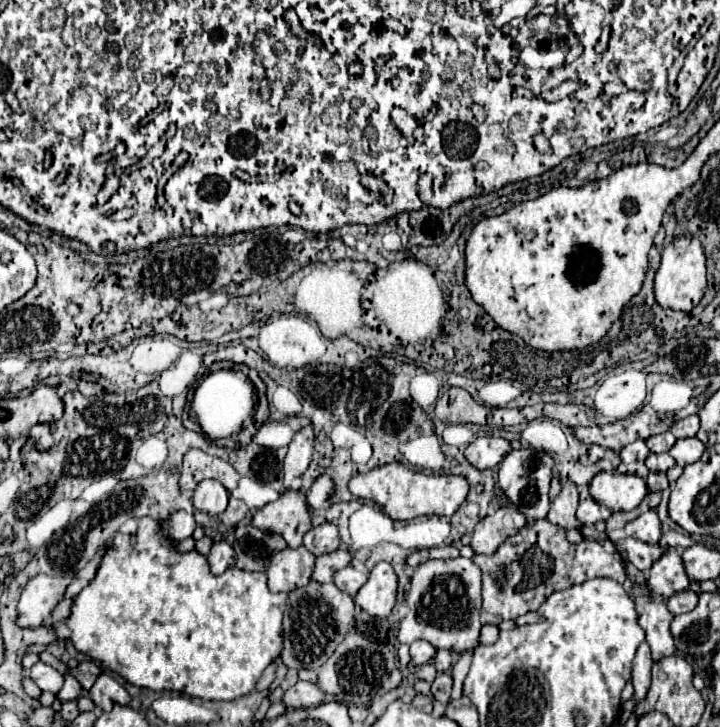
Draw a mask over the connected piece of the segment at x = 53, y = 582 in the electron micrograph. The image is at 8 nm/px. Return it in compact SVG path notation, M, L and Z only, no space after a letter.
M44 573L32 577L26 583L20 603L16 607L16 625L24 629L42 627L50 619L54 607L64 599L64 593L70 583L72 577L50 577Z

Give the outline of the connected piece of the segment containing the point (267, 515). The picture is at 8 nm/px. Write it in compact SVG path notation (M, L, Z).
M300 491L282 493L274 503L254 513L252 525L260 531L282 535L288 547L300 547L304 533L312 527L306 497Z

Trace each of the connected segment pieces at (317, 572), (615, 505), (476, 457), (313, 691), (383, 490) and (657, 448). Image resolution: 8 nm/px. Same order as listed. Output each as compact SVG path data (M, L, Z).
M336 549L332 553L326 553L326 555L320 555L316 557L316 565L314 565L314 573L312 573L312 581L318 581L318 583L328 583L332 581L332 575L350 565L350 553L346 549Z
M602 471L590 481L590 495L610 511L632 511L648 495L648 487L642 477Z
M478 437L476 441L472 441L466 451L464 457L470 461L470 465L474 465L476 469L492 469L496 467L500 461L504 461L504 457L512 451L510 443L506 439L496 439L496 437Z
M298 681L294 687L290 687L286 693L284 693L284 703L294 707L294 709L300 709L300 707L316 707L324 701L324 691L316 685L316 683L310 683L310 681Z
M398 461L360 473L348 483L354 497L378 503L394 521L410 521L422 515L452 515L468 495L468 481L460 475L426 475L404 467Z
M666 431L666 433L660 433L660 435L654 435L654 437L648 437L646 439L646 445L652 453L662 453L662 451L668 451L672 445L676 443L676 437Z

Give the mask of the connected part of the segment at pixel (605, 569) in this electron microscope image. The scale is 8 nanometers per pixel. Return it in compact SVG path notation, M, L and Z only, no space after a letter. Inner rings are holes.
M548 519L532 521L536 531L520 531L514 537L508 537L492 555L474 555L474 563L482 569L482 625L498 625L506 619L516 619L526 611L538 609L538 605L554 591L568 589L576 583L584 583L594 577L610 577L618 583L626 581L624 561L618 553L608 553L598 541L582 539L580 543L570 543L564 535L564 529L552 525ZM544 581L544 597L536 595L538 587Z

